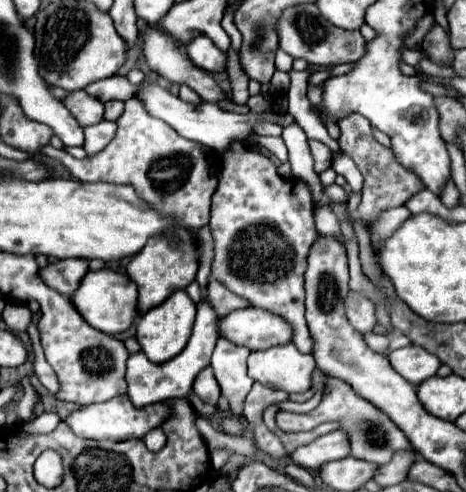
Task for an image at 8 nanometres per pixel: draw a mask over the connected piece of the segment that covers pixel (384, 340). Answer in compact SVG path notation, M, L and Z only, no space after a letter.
M367 333L365 335L365 343L369 345L371 351L385 355L387 347L389 347L389 335L377 335L377 333Z

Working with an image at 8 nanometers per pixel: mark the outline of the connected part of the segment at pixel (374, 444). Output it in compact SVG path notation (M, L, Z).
M329 377L327 379L327 391L319 403L319 407L315 407L311 413L287 413L287 411L279 411L277 413L277 425L281 431L311 431L321 423L329 423L329 421L337 421L339 429L347 433L349 437L349 445L351 445L351 457L355 459L363 459L375 465L385 465L391 461L391 457L399 451L407 451L413 449L411 443L407 441L405 433L381 411L377 409L373 403L369 403L367 399L359 397L349 383Z

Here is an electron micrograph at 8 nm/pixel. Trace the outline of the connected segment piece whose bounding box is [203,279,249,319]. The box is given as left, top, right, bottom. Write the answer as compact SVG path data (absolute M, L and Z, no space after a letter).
M215 279L209 281L203 299L207 299L211 303L211 307L215 309L215 313L217 313L219 319L223 319L225 315L229 315L235 309L249 307L249 301L243 301L241 297L237 297L235 293L231 293L223 285L219 285L219 281L215 281Z

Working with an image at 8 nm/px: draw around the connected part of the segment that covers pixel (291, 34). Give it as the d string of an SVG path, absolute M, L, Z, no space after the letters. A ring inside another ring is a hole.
M301 3L295 7L283 9L275 29L279 35L279 47L291 57L305 59L309 65L327 67L327 65L339 65L339 63L353 63L365 55L365 39L361 37L361 33L335 29L335 25L331 25L321 17L319 9L313 3Z

